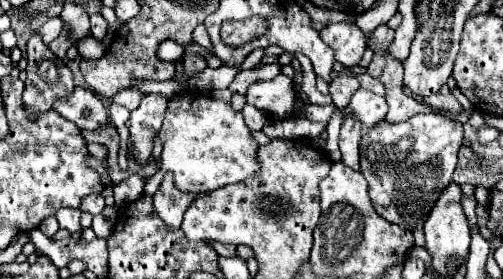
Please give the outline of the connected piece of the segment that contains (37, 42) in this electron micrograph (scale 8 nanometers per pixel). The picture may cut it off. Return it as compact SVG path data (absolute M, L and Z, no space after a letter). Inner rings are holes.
M32 35L32 39L28 41L28 51L26 51L26 59L28 59L28 67L26 67L26 89L22 93L22 107L26 111L26 115L36 117L40 113L46 113L52 109L56 99L64 99L74 91L74 81L72 81L72 73L66 67L66 63L62 59L56 59L56 55L52 55L52 51L42 43L40 35Z

